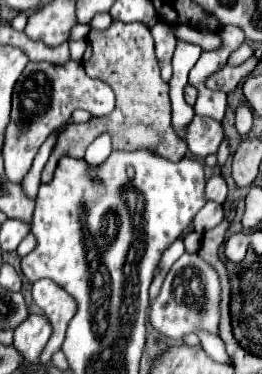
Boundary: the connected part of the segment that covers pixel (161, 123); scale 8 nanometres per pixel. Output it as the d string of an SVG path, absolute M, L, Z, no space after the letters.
M114 20L109 29L89 33L87 51L83 55L85 73L93 79L109 83L117 97L117 105L113 113L105 117L93 117L89 123L69 123L65 127L43 169L43 183L51 181L61 155L83 157L87 145L103 131L111 133L113 149L153 149L155 153L161 153L161 157L167 157L171 161L181 161L187 155L187 143L175 133L171 125L169 85L159 75L159 65L153 49L155 45L151 31L147 29L147 25L141 23L121 23Z

